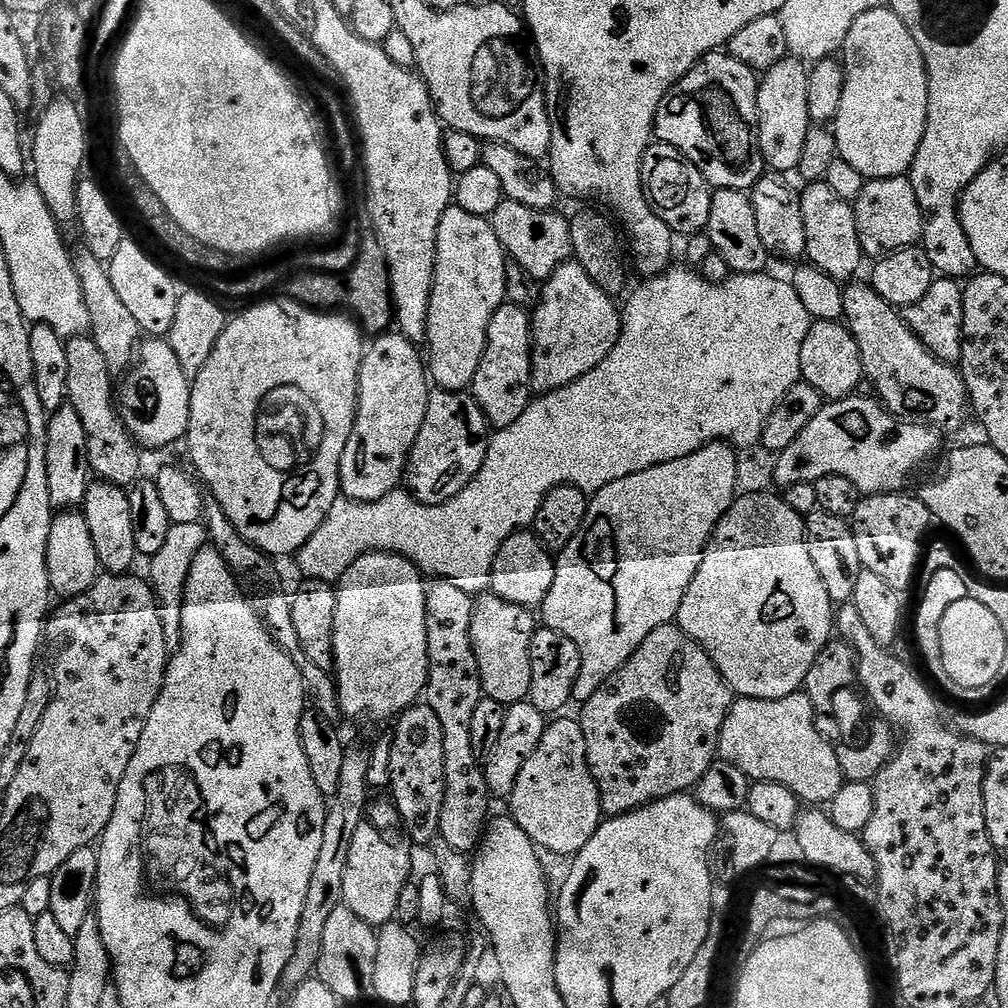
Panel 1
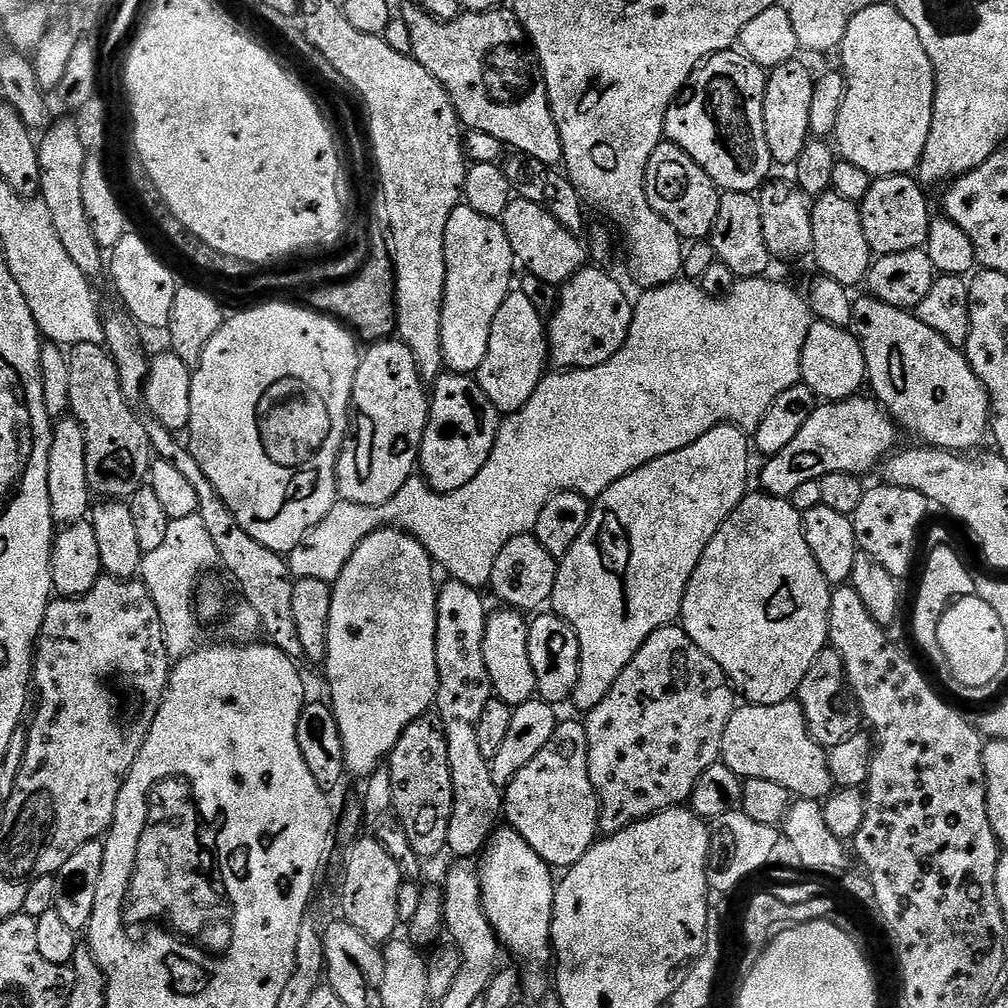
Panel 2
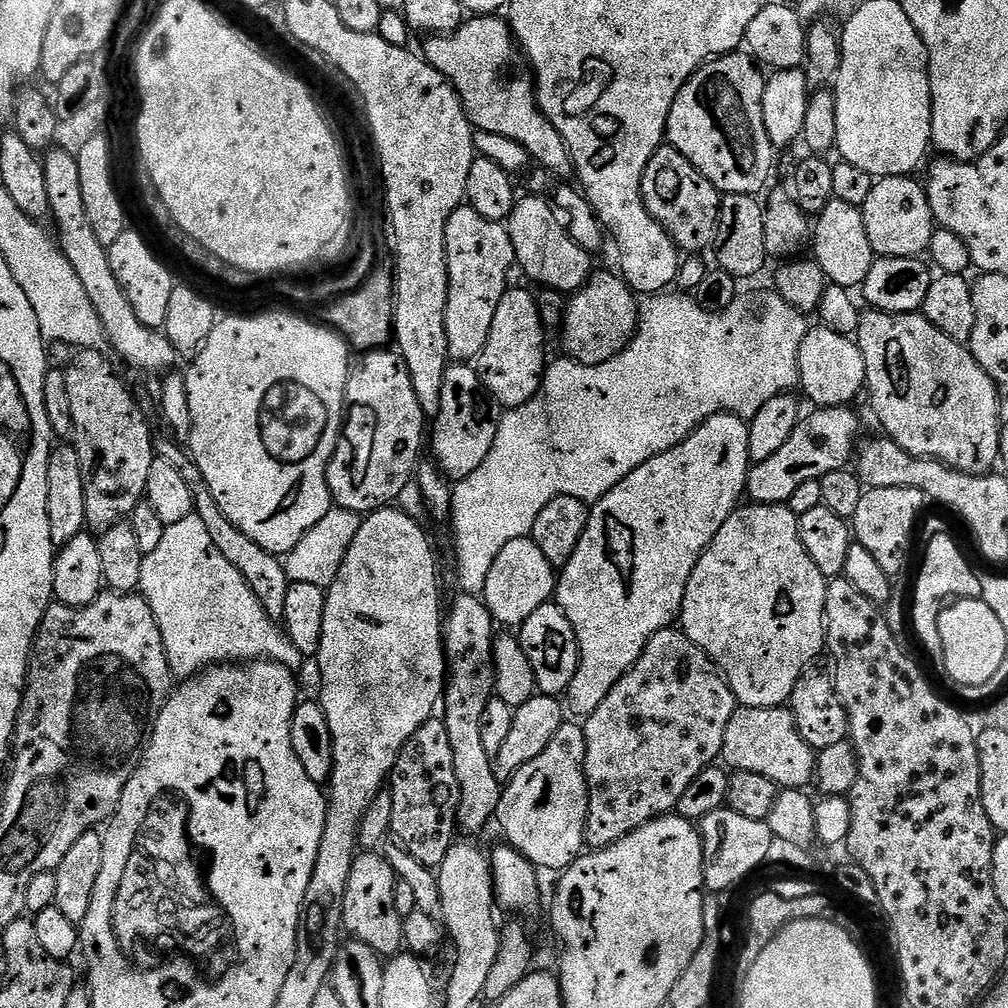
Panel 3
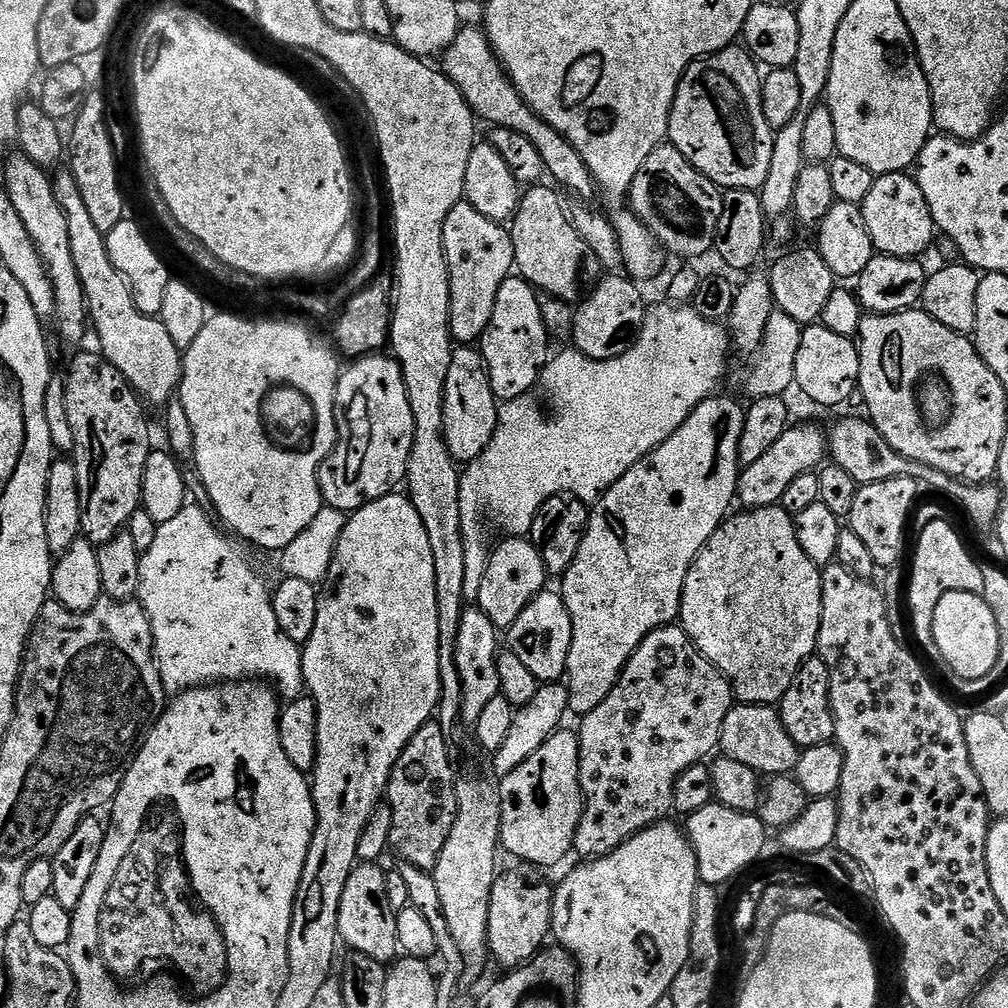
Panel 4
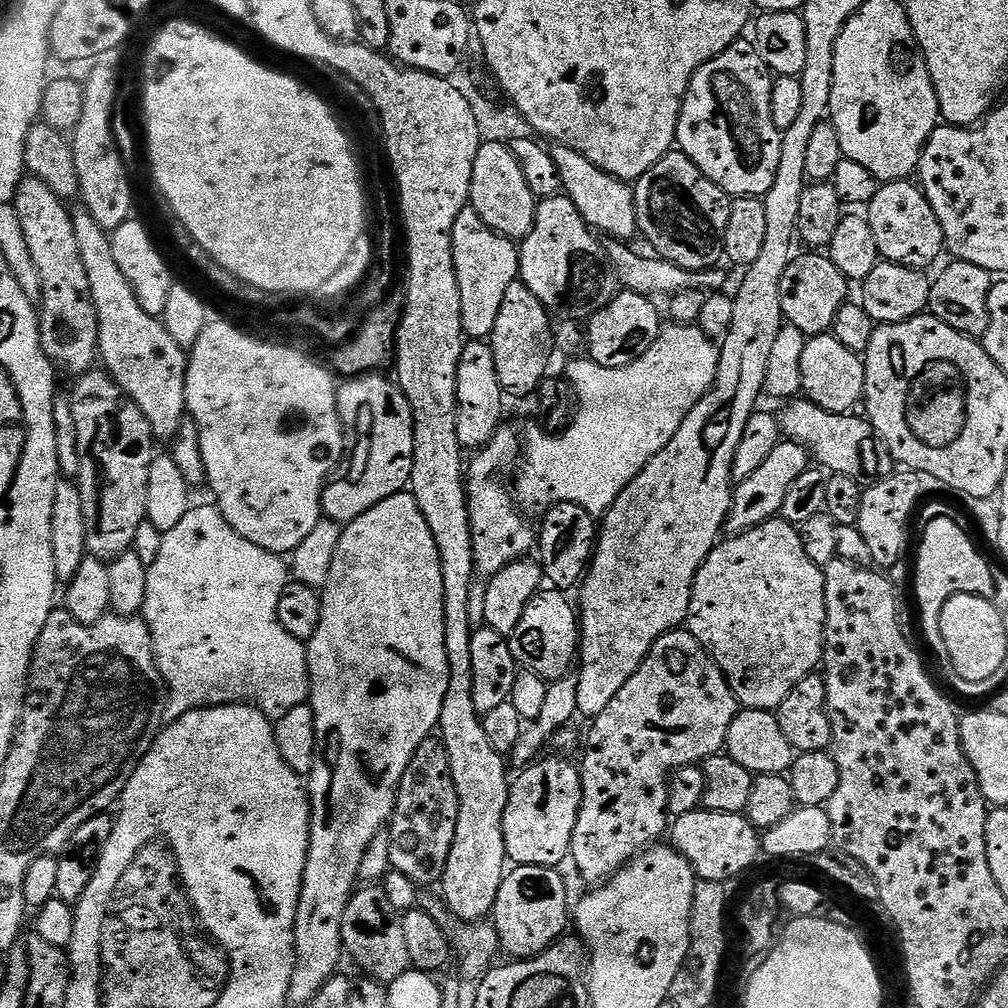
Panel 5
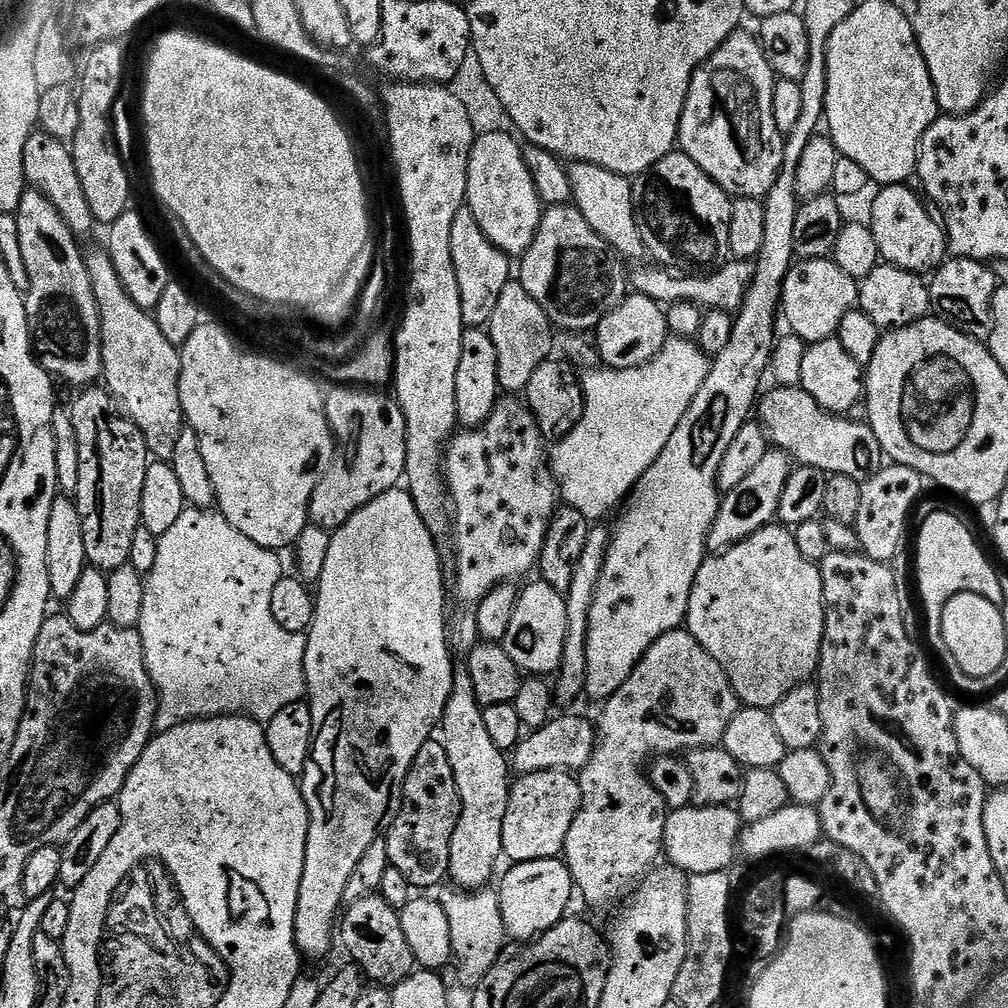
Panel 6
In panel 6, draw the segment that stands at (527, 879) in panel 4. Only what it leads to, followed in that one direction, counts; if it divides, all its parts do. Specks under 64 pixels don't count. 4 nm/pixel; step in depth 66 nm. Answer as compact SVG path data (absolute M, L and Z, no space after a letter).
M563 859L535 860L513 863L512 869L500 880L500 909L505 933L519 942L531 942L565 919L568 903L574 896L572 875Z

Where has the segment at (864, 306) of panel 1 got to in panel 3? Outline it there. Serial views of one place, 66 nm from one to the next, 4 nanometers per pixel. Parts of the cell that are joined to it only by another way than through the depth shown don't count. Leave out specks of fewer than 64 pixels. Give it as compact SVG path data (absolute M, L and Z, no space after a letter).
M865 311L861 315L855 339L859 343L862 358L866 362L866 378L868 379L866 392L867 395L872 395L872 408L876 411L881 426L884 427L883 435L887 439L893 440L895 444L902 446L902 450L906 450L910 454L928 456L932 460L943 460L949 468L957 468L960 472L988 474L995 469L992 467L997 467L1000 458L1000 394L996 383L981 370L971 351L965 345L960 344L946 334L942 334L942 330L933 326L924 315L914 312Z

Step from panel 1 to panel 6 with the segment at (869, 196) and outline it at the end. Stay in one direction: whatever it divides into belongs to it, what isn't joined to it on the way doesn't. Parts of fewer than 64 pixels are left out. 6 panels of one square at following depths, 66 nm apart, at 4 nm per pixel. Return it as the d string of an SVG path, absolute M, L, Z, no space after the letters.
M907 183L886 184L873 198L870 227L874 234L874 242L878 242L883 263L892 264L907 272L932 274L949 255L946 229L935 215L932 217L928 213L929 205L922 199L921 193L915 187L908 187L912 186Z

